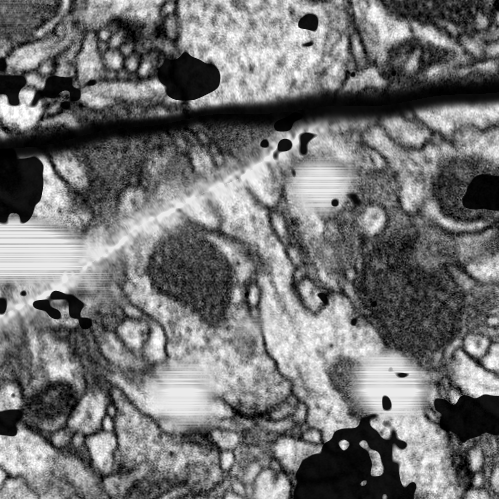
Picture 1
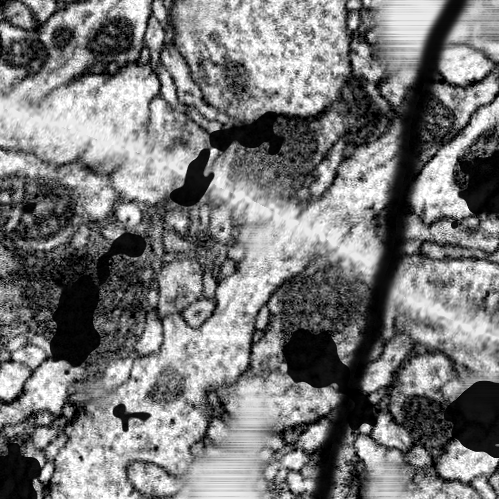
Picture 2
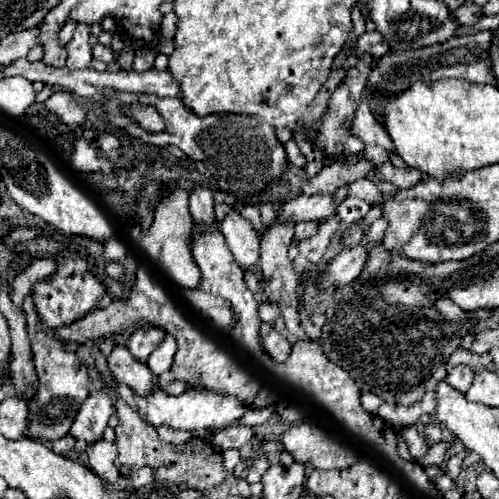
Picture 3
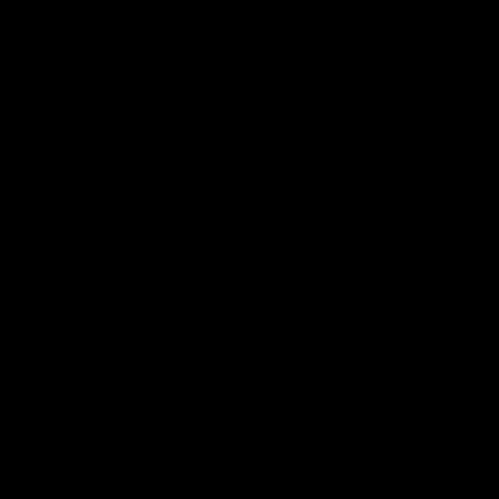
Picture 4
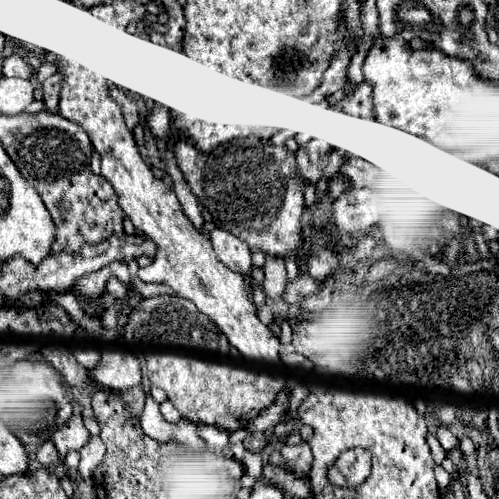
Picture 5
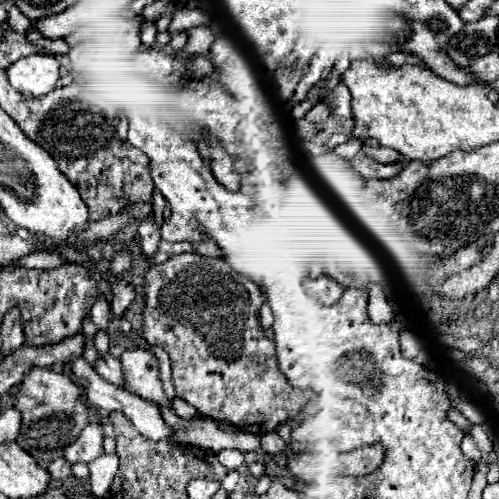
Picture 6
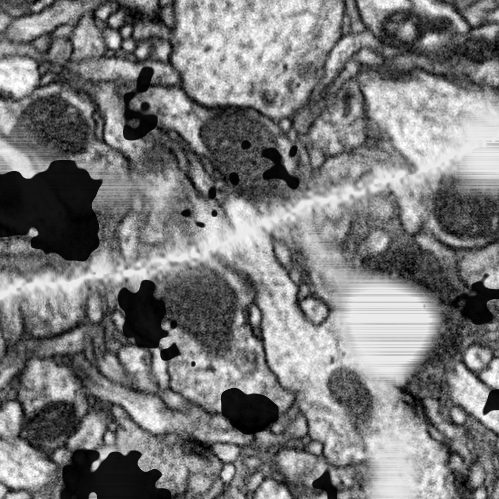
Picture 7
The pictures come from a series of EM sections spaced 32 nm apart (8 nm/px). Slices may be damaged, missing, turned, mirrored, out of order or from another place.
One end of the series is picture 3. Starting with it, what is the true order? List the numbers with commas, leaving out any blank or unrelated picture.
3, 1, 7, 6, 2, 5

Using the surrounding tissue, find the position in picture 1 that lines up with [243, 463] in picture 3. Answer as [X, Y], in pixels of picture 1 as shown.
[238, 464]

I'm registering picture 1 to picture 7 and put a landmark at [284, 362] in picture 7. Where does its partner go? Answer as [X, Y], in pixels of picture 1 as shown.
[282, 347]

